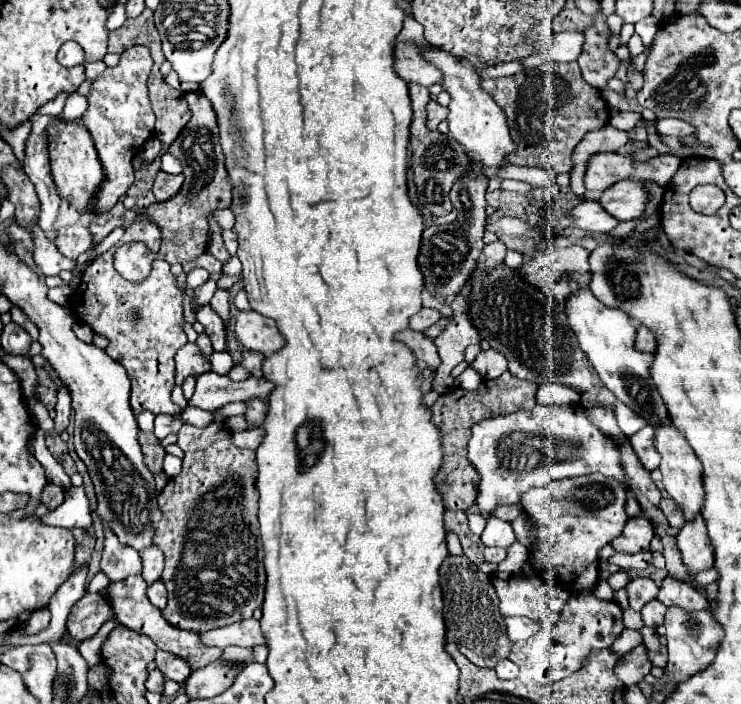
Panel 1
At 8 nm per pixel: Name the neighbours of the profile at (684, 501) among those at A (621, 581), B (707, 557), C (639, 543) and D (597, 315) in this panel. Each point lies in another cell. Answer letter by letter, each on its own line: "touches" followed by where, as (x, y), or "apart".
A: apart
B: touches (694, 519)
C: apart
D: touches (662, 424)

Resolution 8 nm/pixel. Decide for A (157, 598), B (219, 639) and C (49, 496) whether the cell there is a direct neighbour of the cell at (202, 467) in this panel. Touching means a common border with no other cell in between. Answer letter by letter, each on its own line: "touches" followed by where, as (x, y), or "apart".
A: touches (166, 593)
B: touches (226, 624)
C: apart

